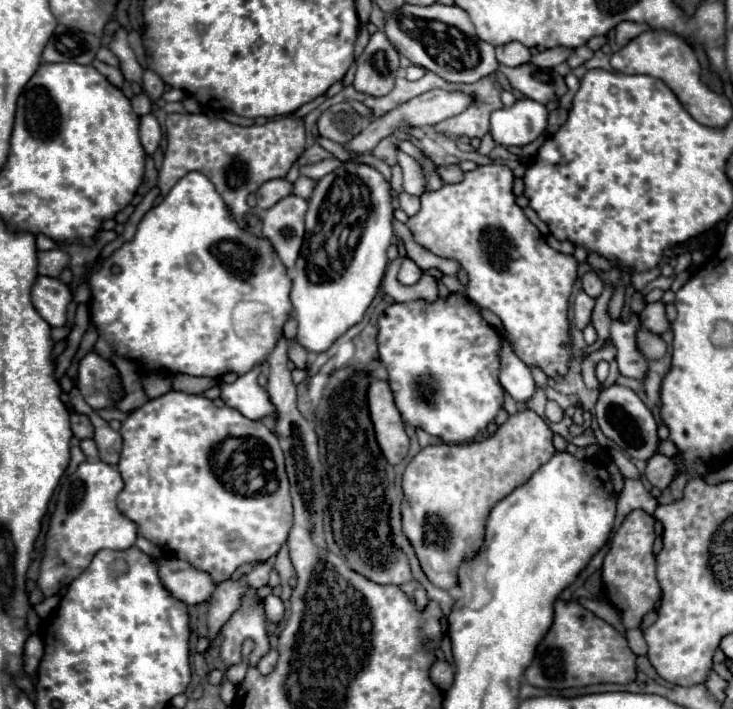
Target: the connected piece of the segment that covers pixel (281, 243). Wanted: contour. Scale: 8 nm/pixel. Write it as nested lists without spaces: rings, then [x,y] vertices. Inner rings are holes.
[[[296,195],[280,199],[274,207],[266,209],[262,235],[272,243],[278,259],[286,269],[292,269],[302,241],[304,241],[304,215],[308,201]]]

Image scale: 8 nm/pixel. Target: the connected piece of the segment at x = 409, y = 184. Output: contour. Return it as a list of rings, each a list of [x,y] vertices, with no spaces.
[[[396,149],[396,155],[398,155],[398,165],[404,171],[404,191],[420,197],[426,191],[426,179],[424,173],[420,171],[420,165],[400,149]]]

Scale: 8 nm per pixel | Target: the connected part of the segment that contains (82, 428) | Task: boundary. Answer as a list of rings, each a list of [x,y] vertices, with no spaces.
[[[80,413],[70,415],[70,427],[72,427],[74,437],[78,437],[78,439],[88,439],[94,435],[94,427],[92,427],[90,419],[86,415],[80,415]]]

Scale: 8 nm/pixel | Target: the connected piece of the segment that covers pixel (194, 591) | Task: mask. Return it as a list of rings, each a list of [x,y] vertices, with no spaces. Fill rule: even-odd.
[[[160,557],[156,559],[156,567],[166,591],[186,605],[198,605],[206,601],[216,587],[216,583],[212,583],[204,571],[192,571],[188,563],[180,563],[178,559]]]

